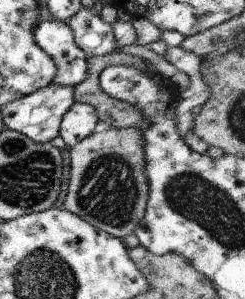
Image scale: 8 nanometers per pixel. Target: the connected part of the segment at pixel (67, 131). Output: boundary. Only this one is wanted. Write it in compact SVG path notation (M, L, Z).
M74 101L61 118L58 136L63 140L65 147L70 148L99 126L96 111L91 105Z

